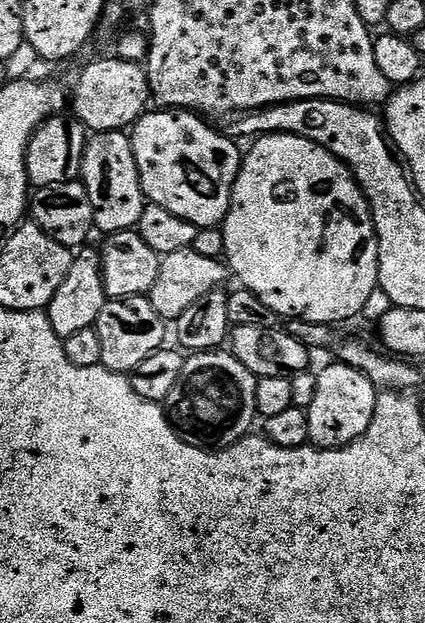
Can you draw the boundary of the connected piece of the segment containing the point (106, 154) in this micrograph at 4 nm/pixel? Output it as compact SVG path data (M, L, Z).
M105 131L89 138L88 147L84 150L82 182L86 193L90 193L90 205L94 205L94 227L97 232L130 231L139 224L142 213L146 210L146 196L140 184L131 138L124 131Z

